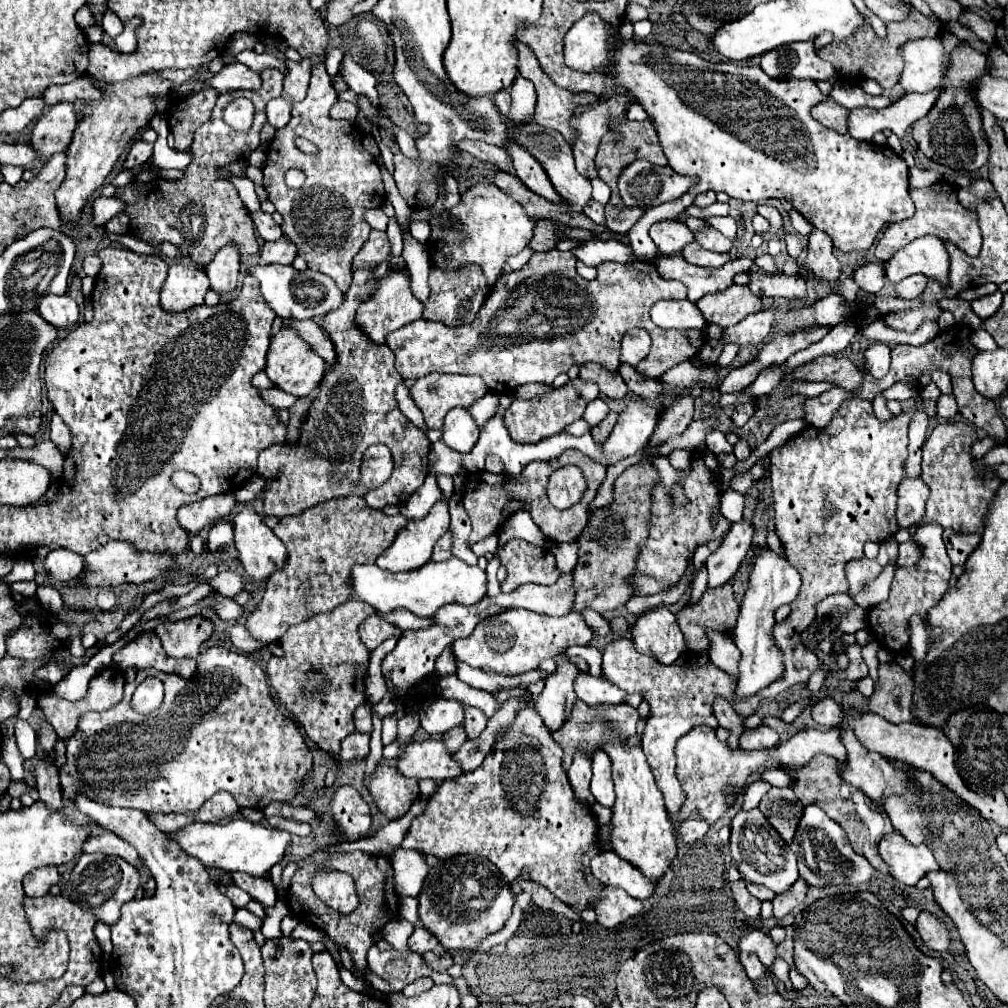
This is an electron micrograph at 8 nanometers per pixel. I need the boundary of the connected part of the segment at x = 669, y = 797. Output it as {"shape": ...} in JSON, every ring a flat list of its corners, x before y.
{"shape":[[627,637,615,639,605,647,603,675,619,689,623,689,627,693,643,695,643,699,649,703,651,715,647,719,641,747,647,757,647,763,651,765,655,783,657,783,659,791,663,793,667,811,673,817,673,827,679,827,677,815,679,815,685,795,675,777,675,753,673,753,675,743,683,733,687,733,695,725,707,725,713,729,719,727,715,713,713,713,713,699,723,697,729,703,733,703,737,679,733,675,727,675,713,663,709,663,707,667,699,665,699,655,689,653,689,651,685,651,675,663,663,665,663,663,655,661,653,657,639,653,633,647,631,639,627,639]]}

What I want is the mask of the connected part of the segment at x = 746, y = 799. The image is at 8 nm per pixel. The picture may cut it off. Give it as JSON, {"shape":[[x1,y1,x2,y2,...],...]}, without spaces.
{"shape":[[755,781,751,783,745,793,743,793,743,811,747,809,755,809,761,801,761,797,767,793,767,789,771,789,769,783,763,783,763,781]]}

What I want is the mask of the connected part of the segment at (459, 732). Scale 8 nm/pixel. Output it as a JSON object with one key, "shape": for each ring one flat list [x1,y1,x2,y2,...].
{"shape":[[459,725,459,727,451,729,451,731,447,731,447,733,441,737,441,741,443,741,443,745,447,747,447,753,455,755,455,751,467,741,465,735,463,735,463,725]]}

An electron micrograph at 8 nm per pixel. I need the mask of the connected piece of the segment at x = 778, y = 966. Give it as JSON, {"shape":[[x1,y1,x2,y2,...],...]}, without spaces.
{"shape":[[777,959,777,961,773,963,771,971,775,973,777,979,781,979,781,981,785,983,785,987,787,987,787,991,789,991,789,989,791,989,791,985,789,985,789,965,787,965,783,959]]}

